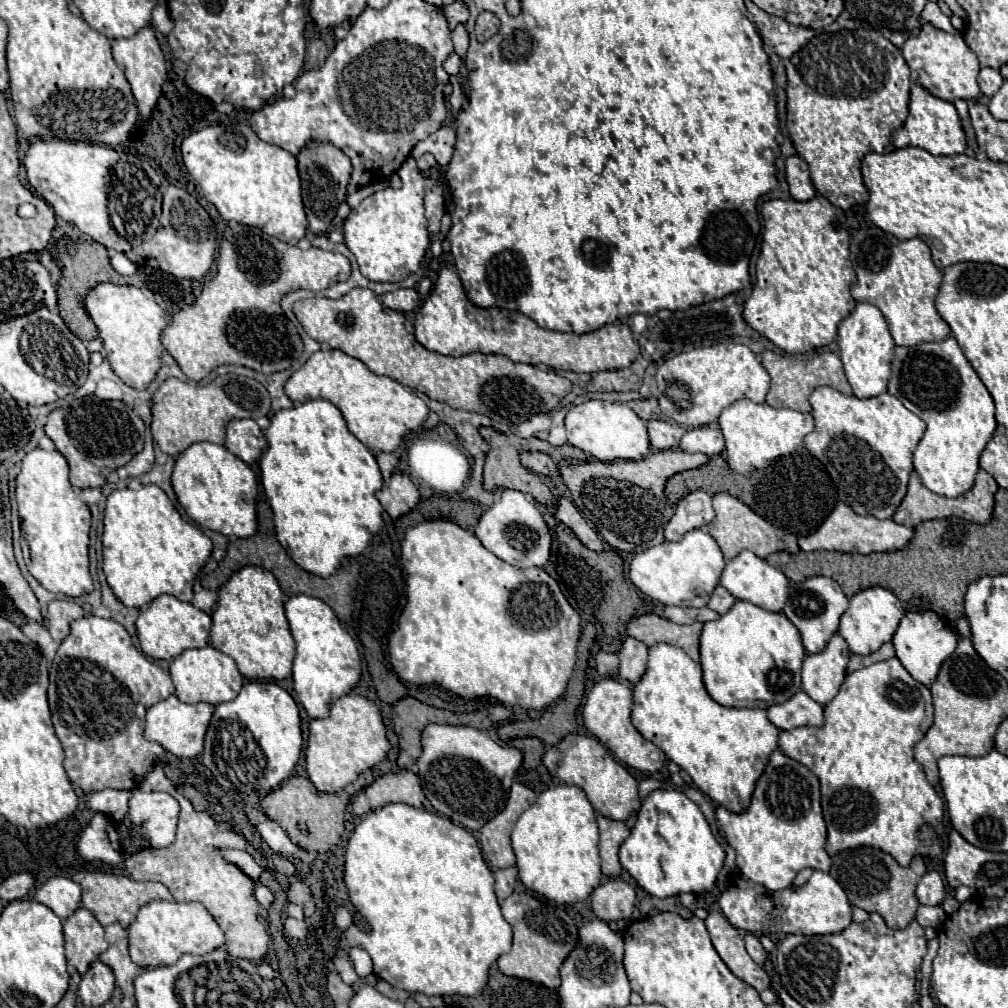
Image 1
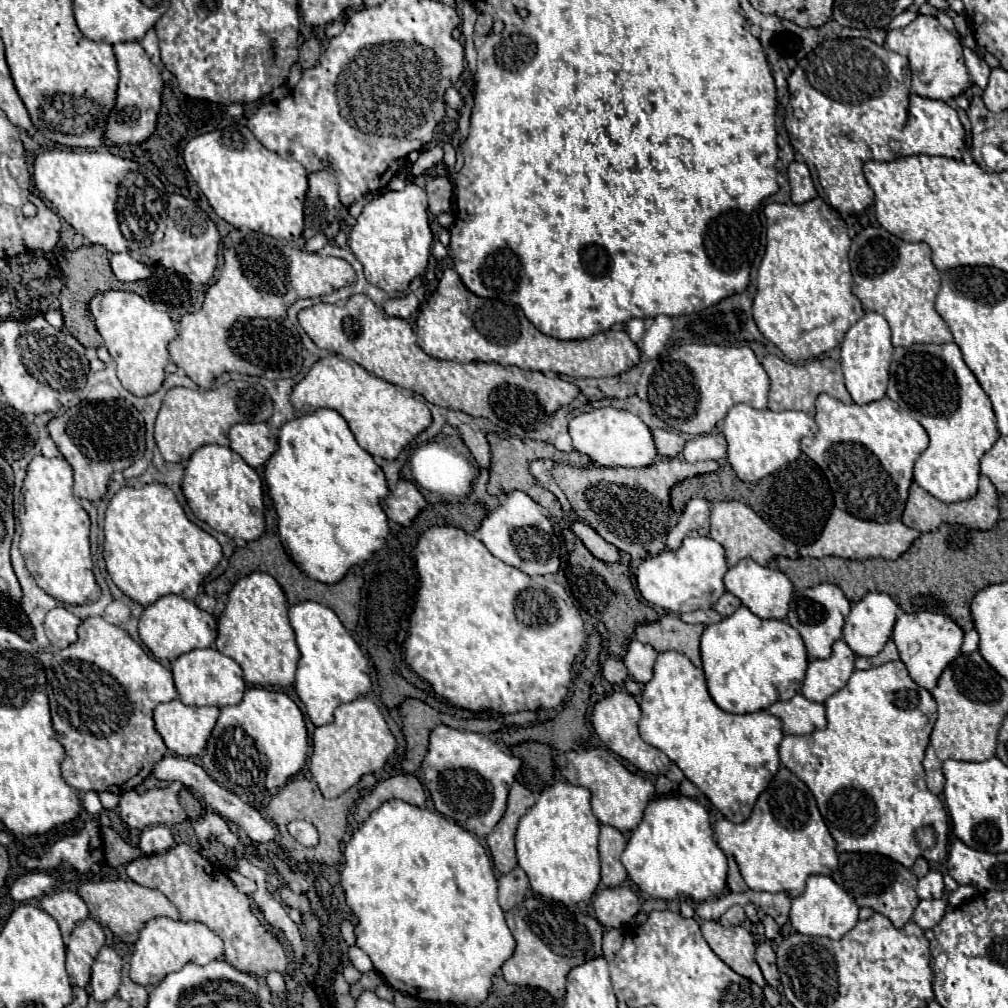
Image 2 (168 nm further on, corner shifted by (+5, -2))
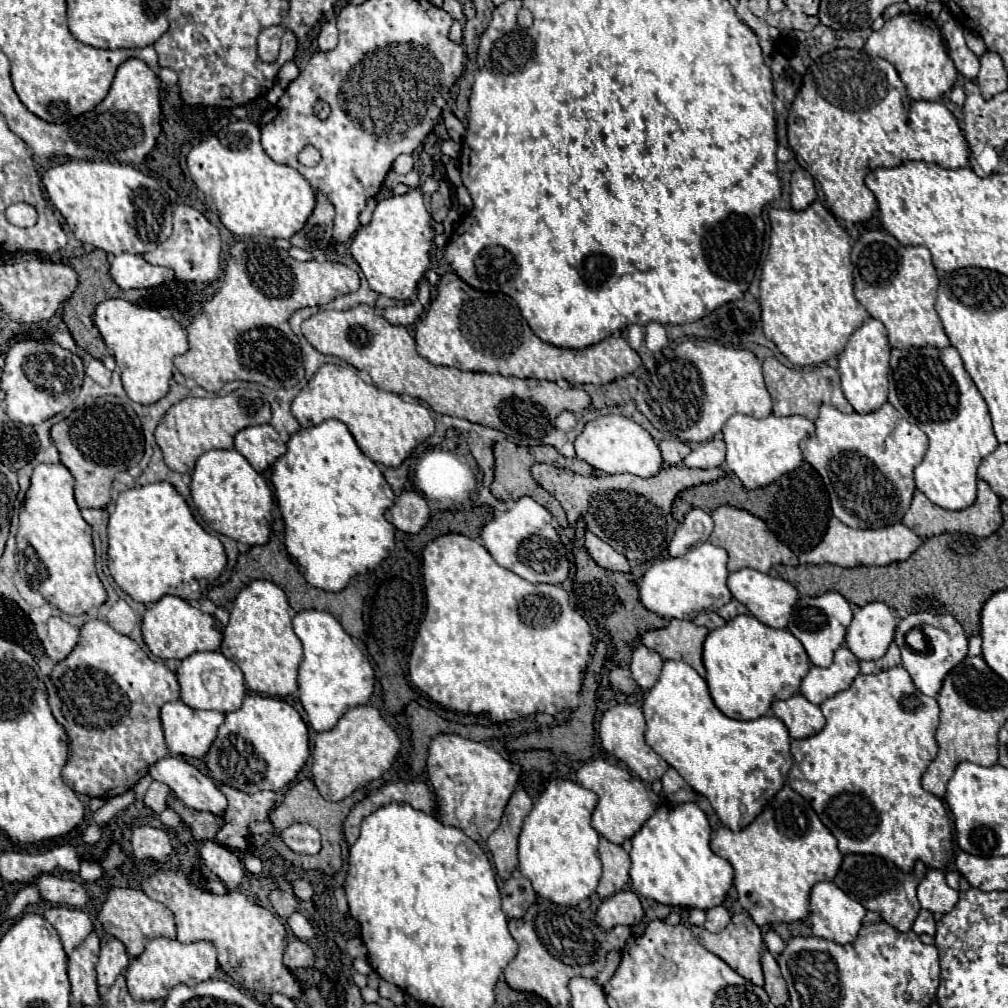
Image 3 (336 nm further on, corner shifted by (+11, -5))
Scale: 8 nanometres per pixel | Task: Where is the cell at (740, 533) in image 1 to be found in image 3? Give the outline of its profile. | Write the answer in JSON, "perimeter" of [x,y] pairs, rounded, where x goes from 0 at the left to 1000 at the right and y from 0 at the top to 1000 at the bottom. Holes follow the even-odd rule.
{"perimeter":[[[718,501],[712,503],[706,509],[706,517],[708,517],[708,525],[704,531],[704,539],[716,543],[722,547],[722,564],[724,566],[732,566],[738,563],[762,568],[762,564],[770,559],[778,559],[778,561],[792,561],[792,553],[776,539],[770,535],[770,531],[760,523],[760,519],[748,511],[744,511],[742,507]]]}

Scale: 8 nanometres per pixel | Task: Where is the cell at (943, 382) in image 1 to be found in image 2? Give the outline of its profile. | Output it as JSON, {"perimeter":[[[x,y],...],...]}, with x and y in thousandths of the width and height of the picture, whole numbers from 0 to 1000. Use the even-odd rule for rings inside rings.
{"perimeter":[[[946,339],[889,345],[881,395],[909,415],[923,433],[923,442],[909,456],[907,478],[935,498],[964,494],[970,488],[972,454],[986,442],[992,429],[982,395],[956,361],[952,345]]]}

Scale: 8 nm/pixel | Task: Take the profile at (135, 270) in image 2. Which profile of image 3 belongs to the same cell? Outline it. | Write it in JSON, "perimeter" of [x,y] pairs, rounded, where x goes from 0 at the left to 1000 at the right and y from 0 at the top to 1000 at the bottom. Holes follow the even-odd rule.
{"perimeter":[[[107,253],[109,273],[119,287],[155,285],[167,279],[167,267],[145,261],[139,253]]]}

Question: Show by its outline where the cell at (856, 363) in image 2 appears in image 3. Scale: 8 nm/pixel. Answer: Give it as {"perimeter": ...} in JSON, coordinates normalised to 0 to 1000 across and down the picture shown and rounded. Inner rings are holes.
{"perimeter":[[[861,314],[855,324],[851,324],[841,336],[837,348],[831,352],[831,370],[835,376],[835,388],[841,400],[851,410],[869,408],[879,400],[881,390],[881,358],[883,358],[883,342],[877,322],[873,318]]]}

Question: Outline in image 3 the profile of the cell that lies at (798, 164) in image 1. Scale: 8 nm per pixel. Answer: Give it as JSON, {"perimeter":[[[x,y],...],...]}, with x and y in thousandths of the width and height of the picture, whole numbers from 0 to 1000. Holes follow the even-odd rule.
{"perimeter":[[[792,168],[786,172],[784,176],[784,186],[786,186],[786,207],[794,209],[800,207],[802,203],[806,203],[806,199],[810,197],[810,188],[808,188],[808,178],[802,170]]]}

